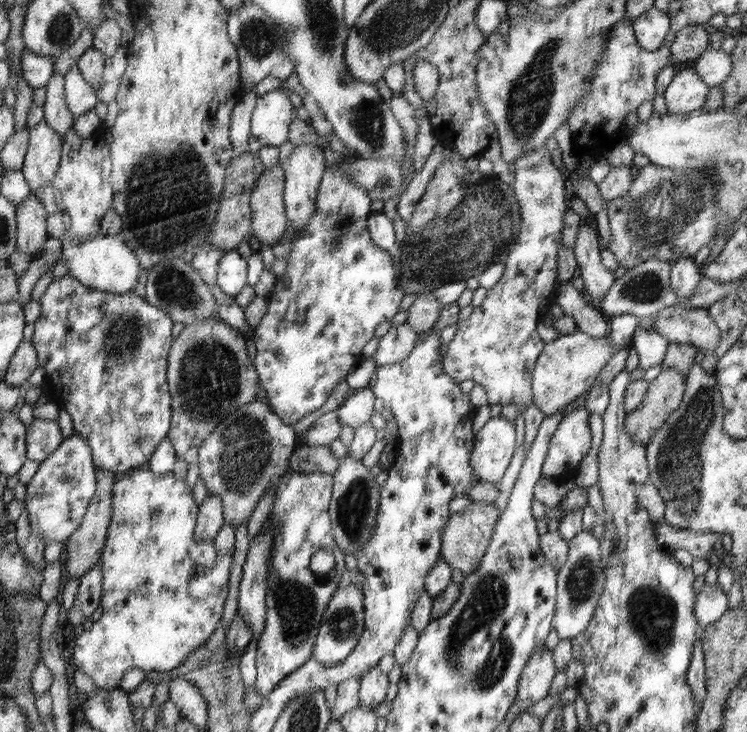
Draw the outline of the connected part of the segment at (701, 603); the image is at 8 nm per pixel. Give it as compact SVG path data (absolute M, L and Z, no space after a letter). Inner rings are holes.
M703 584L694 603L694 616L700 629L718 622L728 610L728 601L728 595L720 584Z

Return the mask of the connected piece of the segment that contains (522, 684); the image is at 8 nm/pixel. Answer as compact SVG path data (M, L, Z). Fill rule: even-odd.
M538 647L524 665L518 681L518 701L523 710L548 696L556 673L553 650Z

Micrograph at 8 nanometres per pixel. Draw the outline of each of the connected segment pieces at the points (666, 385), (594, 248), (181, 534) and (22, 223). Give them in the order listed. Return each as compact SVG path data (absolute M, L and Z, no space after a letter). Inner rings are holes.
M668 369L649 382L641 405L625 418L625 431L638 444L647 445L667 418L681 406L687 387L687 376L681 370Z
M580 219L578 235L574 241L573 254L578 264L578 275L584 281L586 293L594 303L602 301L602 297L617 283L615 272L600 264L602 242L597 231L595 220Z
M147 465L138 468L136 471L130 471L128 475L119 476L113 487L113 522L109 528L108 538L105 540L105 548L101 552L101 558L99 559L102 572L104 572L99 606L102 608L103 613L91 628L77 636L74 654L72 654L72 662L76 664L76 668L87 674L92 679L92 682L98 686L98 689L112 691L120 688L120 679L131 668L141 668L144 672L156 671L158 673L180 667L188 659L188 656L193 654L196 648L209 640L221 622L224 601L226 596L228 596L228 577L230 566L232 566L233 552L220 552L220 549L215 547L214 538L197 540L194 524L197 524L196 514L199 514L199 510L194 498L192 498L192 490L186 486L185 477L176 478L173 470L158 474L153 472L153 469Z
M34 193L15 206L17 242L16 248L31 254L31 261L36 259L34 253L48 241L47 213L44 205Z

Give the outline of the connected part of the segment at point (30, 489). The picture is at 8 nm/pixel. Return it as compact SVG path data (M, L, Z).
M76 432L66 438L48 459L39 463L38 471L26 485L26 500L23 501L32 534L41 538L45 545L50 542L66 544L80 526L96 493L96 473L93 449L85 437Z

